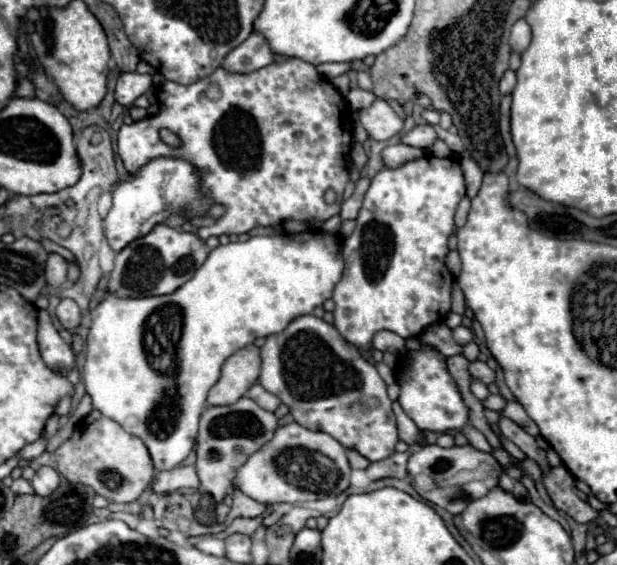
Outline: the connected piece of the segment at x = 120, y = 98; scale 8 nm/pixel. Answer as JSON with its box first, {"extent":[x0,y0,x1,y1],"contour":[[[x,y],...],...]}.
{"extent":[114,72,152,106],"contour":[[[124,72],[120,74],[116,88],[114,88],[114,98],[122,106],[134,104],[138,96],[142,96],[148,88],[152,88],[152,76],[150,74],[138,74],[138,72]]]}

